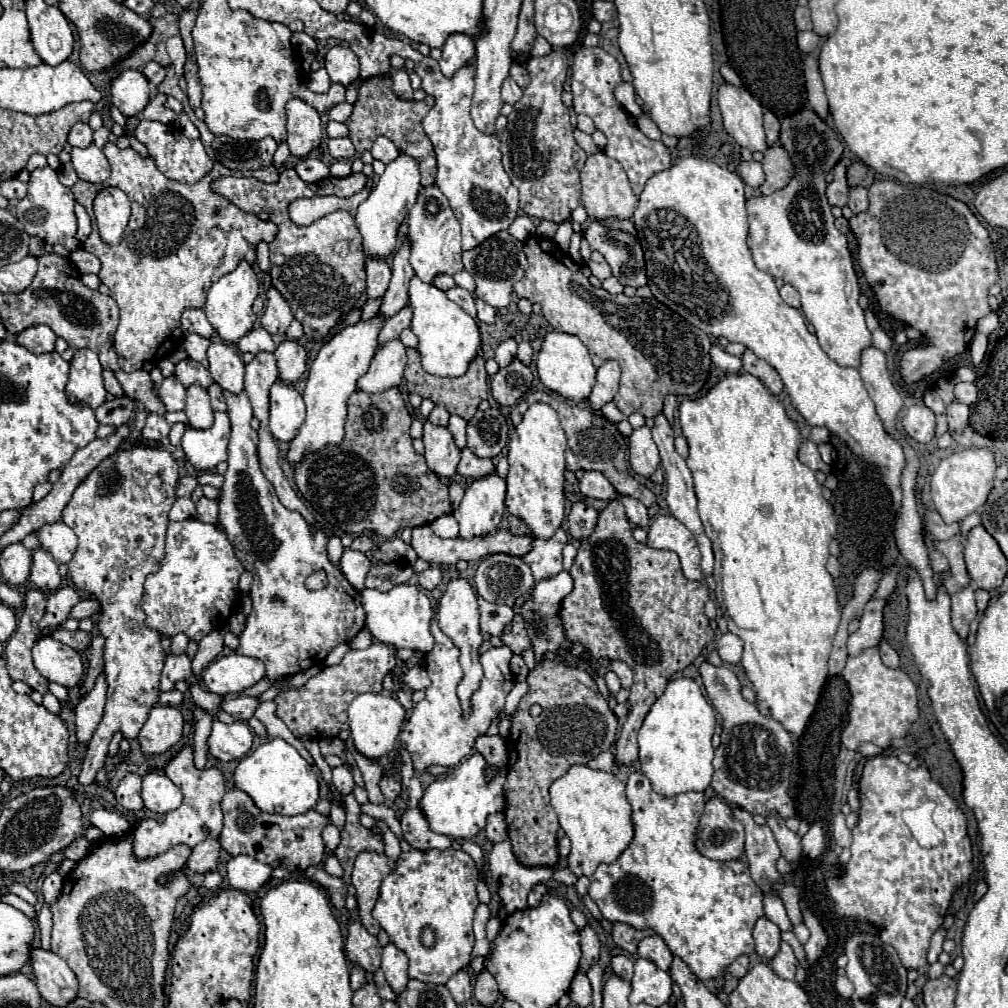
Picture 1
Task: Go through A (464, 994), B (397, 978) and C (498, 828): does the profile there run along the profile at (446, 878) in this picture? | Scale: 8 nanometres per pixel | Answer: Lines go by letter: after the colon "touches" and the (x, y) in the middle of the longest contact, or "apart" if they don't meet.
A: touches (455, 972)
B: touches (405, 955)
C: apart

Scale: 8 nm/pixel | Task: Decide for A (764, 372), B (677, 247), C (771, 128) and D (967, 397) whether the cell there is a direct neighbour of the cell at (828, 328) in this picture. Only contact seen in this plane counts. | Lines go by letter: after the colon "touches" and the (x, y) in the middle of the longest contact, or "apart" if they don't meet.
A: apart
B: touches (749, 246)
C: touches (779, 130)
D: apart

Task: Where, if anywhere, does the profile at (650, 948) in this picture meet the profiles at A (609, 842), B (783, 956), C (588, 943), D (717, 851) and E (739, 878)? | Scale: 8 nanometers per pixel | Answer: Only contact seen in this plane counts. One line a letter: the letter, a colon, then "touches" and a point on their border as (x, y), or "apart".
A: apart
B: apart
C: apart
D: apart
E: touches (665, 944)

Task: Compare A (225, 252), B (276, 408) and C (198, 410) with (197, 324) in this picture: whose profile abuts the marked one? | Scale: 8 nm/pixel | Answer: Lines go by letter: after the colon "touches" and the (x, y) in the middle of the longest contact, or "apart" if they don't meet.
A: touches (181, 316)
B: apart
C: apart

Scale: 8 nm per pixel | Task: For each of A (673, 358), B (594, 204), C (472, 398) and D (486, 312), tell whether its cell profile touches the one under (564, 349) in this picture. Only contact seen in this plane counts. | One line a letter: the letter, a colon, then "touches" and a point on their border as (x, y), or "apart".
A: touches (581, 341)
B: apart
C: apart
D: apart

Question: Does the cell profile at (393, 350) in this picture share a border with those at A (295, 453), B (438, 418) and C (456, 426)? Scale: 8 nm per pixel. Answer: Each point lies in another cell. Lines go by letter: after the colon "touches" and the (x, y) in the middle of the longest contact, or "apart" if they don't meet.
A: touches (367, 370)
B: apart
C: apart

